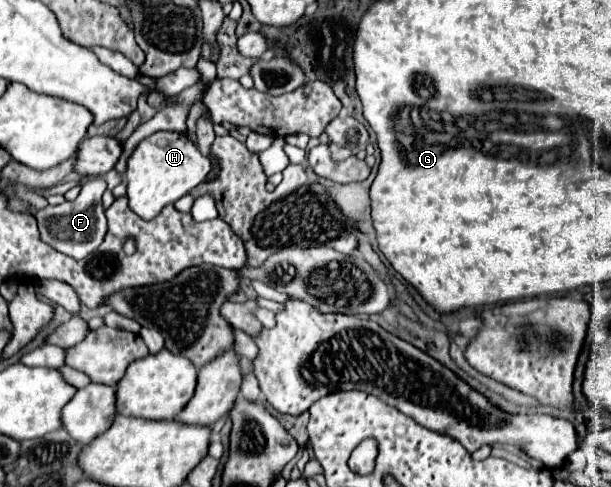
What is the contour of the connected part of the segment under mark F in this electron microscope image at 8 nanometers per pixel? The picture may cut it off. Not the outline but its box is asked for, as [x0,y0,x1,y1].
[36,179,106,259]

